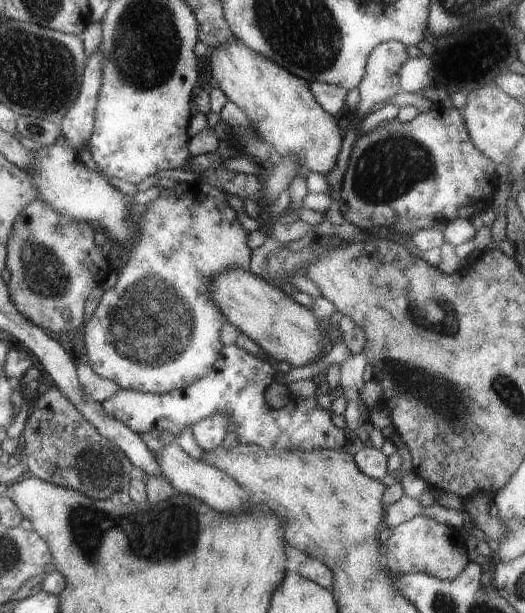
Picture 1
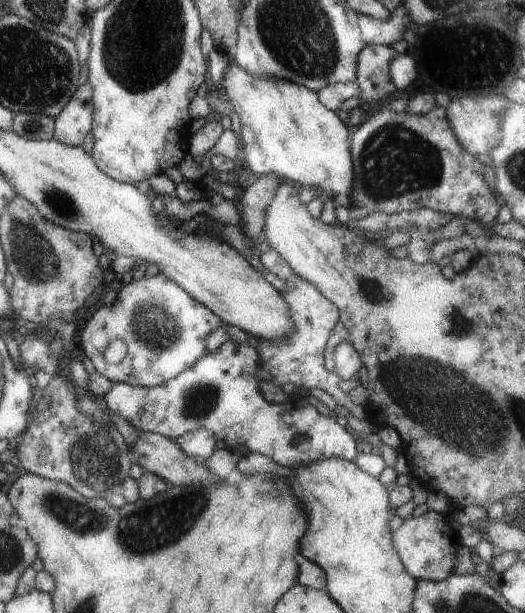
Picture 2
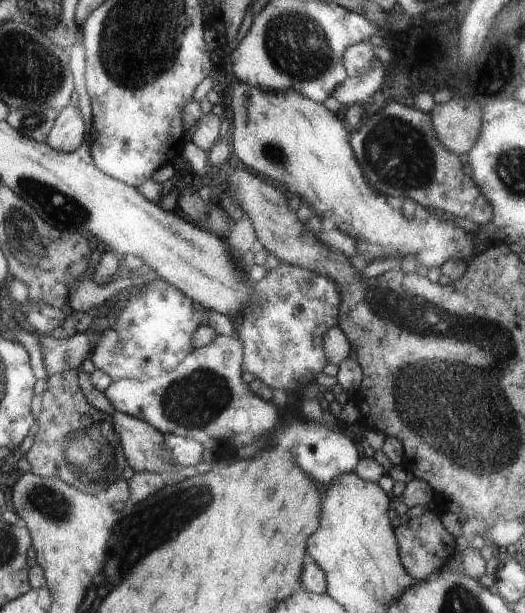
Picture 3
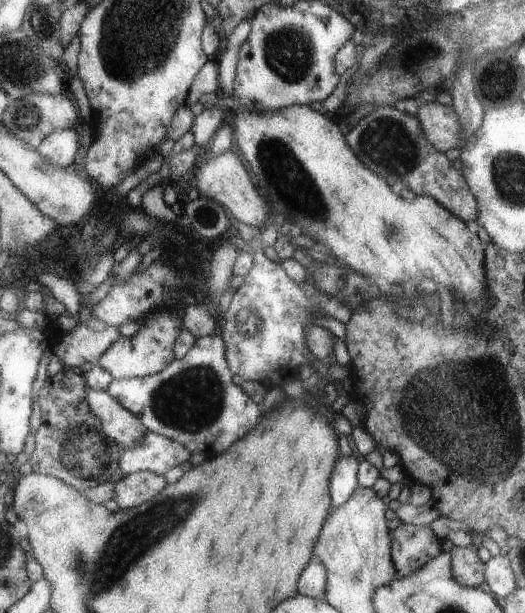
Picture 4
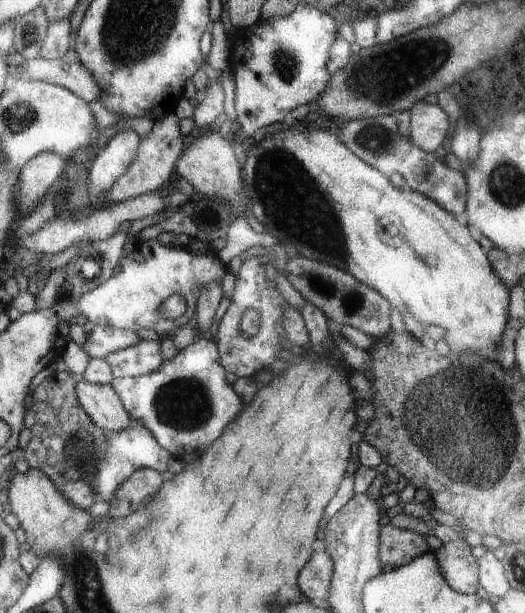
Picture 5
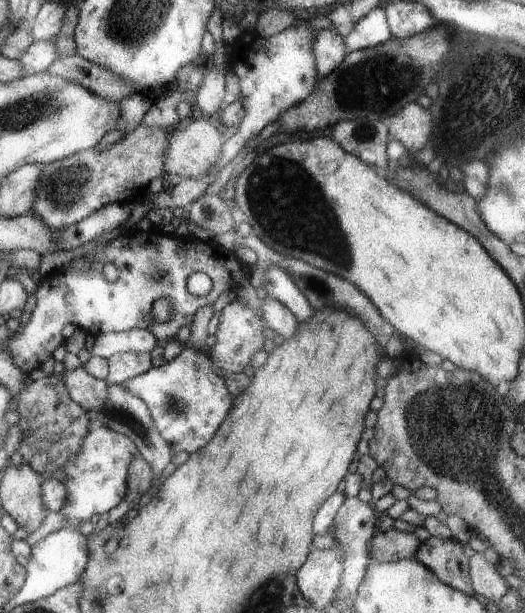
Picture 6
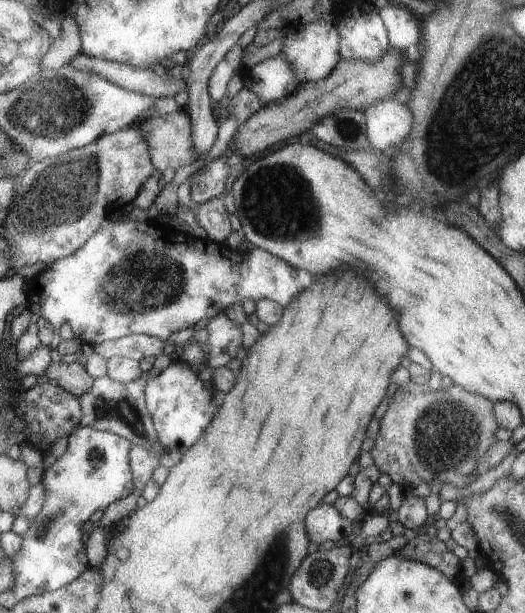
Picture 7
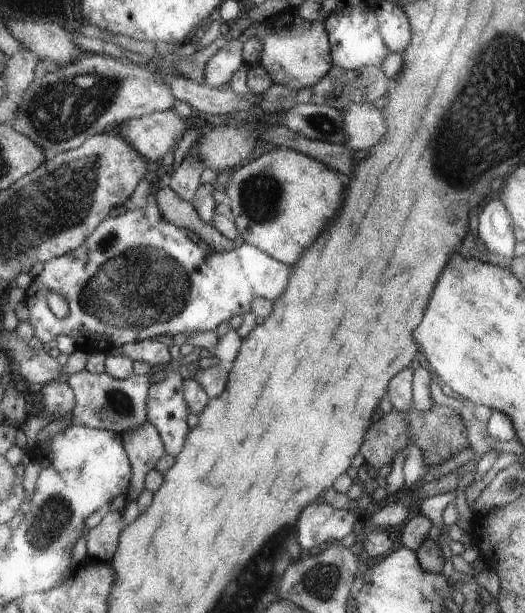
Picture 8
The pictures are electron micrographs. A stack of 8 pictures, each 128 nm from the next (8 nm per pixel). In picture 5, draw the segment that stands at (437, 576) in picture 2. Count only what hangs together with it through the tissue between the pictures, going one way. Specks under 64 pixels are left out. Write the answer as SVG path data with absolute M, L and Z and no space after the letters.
M389 523L379 528L379 562L387 568L399 568L431 549L423 535L413 530L399 529Z

